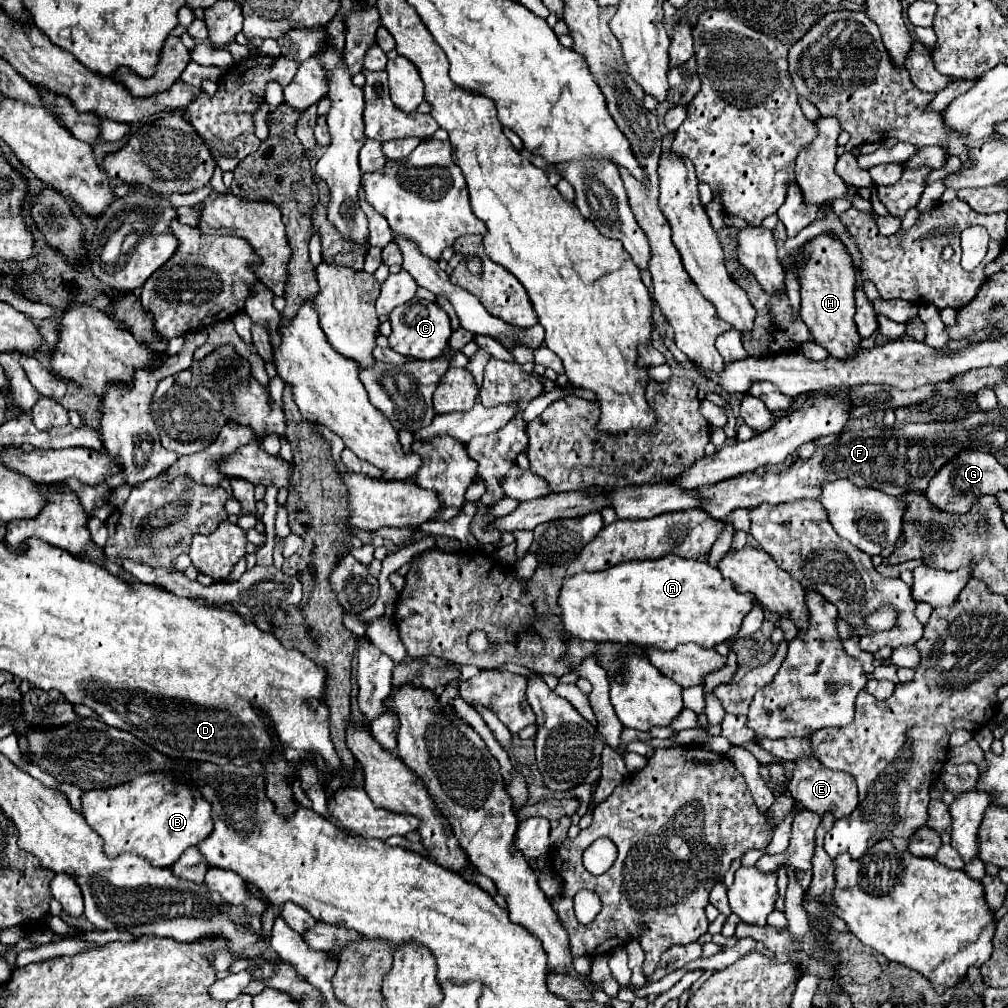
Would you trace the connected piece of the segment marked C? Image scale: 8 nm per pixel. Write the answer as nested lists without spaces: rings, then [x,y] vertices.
[[[413,297],[409,303],[403,303],[401,307],[395,307],[395,311],[389,315],[391,321],[391,335],[389,335],[389,347],[405,357],[415,359],[435,359],[443,353],[447,347],[447,341],[451,337],[451,325],[449,315],[433,301],[417,299]]]

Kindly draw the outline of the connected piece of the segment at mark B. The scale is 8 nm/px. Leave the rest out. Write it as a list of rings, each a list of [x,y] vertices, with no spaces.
[[[153,771],[117,787],[87,791],[81,801],[85,819],[105,841],[103,849],[109,857],[135,851],[155,867],[171,867],[187,847],[197,845],[213,831],[211,803],[193,783],[175,779],[169,771]]]

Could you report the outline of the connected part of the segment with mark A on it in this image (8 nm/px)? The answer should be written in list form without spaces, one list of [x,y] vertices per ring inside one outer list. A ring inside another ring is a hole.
[[[665,555],[655,561],[627,561],[609,567],[601,573],[581,571],[565,579],[559,607],[565,629],[585,641],[615,641],[631,643],[641,647],[657,647],[671,651],[683,643],[695,643],[699,647],[715,647],[729,641],[741,629],[745,615],[753,609],[755,597],[749,593],[739,593],[731,579],[725,579],[719,569],[711,567],[701,559],[681,559],[677,555]]]

